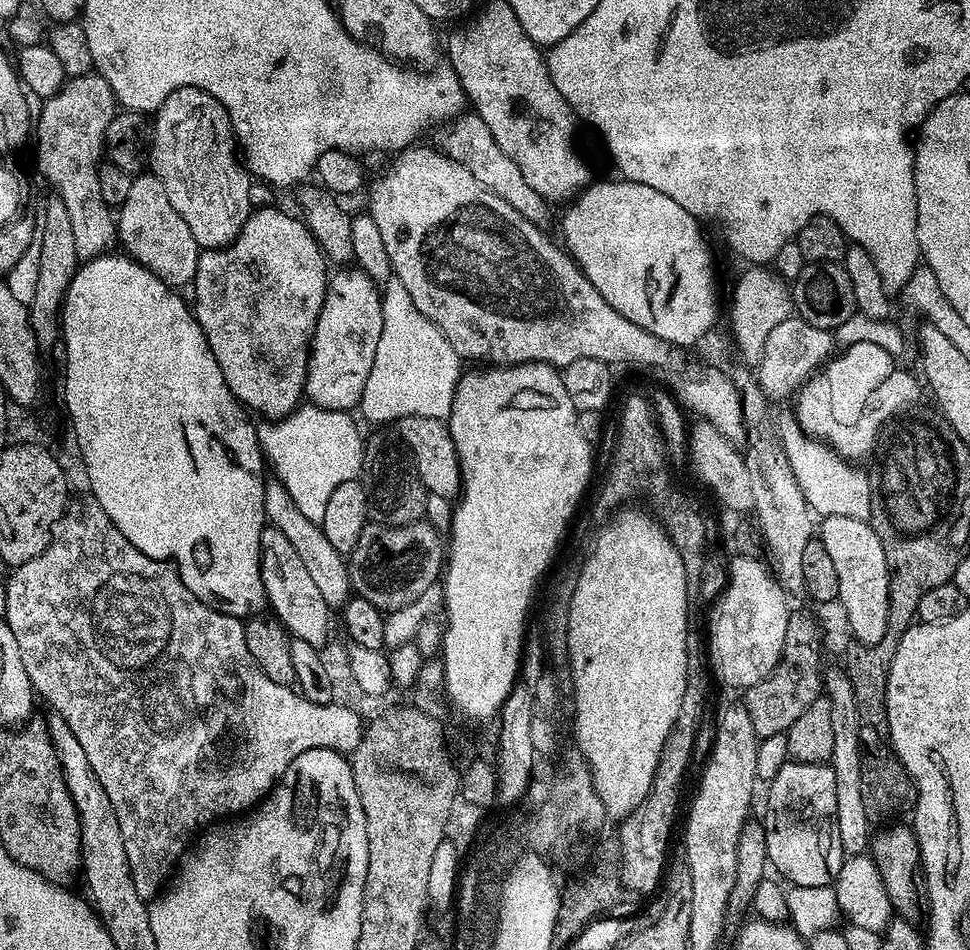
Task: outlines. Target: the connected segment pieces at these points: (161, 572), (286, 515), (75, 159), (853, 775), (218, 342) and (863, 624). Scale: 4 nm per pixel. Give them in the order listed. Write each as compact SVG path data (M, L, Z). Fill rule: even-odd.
M84 494L84 496L78 497L77 500L76 497L69 499L68 507L64 510L64 516L60 519L58 531L53 535L50 546L46 546L46 550L42 550L42 554L38 554L38 558L30 558L30 562L15 565L11 572L12 577L6 581L6 614L3 619L8 621L10 630L14 634L14 642L18 642L18 654L22 654L22 666L26 666L26 674L32 683L33 693L39 699L41 696L49 704L47 707L64 719L66 726L70 726L74 738L78 738L82 750L86 750L86 758L90 761L90 767L94 769L94 774L98 774L98 782L102 782L102 790L106 790L106 798L110 798L110 806L114 806L114 814L118 814L118 830L122 830L122 846L126 846L126 862L130 862L130 870L134 878L134 890L138 890L138 898L142 898L146 902L151 902L161 889L165 887L170 873L180 863L181 856L184 855L190 841L197 833L209 827L213 822L220 822L225 818L243 814L259 804L276 787L277 782L282 778L282 774L290 766L290 762L294 762L294 758L298 758L298 754L302 754L311 748L333 748L333 750L341 754L351 754L355 752L356 747L362 742L366 724L365 721L360 721L360 716L354 709L343 708L339 702L315 704L313 700L308 700L300 695L295 687L278 686L278 682L270 682L270 678L266 678L266 674L262 674L262 670L258 670L258 662L254 662L254 657L250 655L250 649L246 647L245 621L239 616L222 614L218 610L206 606L198 598L194 598L194 594L190 594L190 590L186 590L186 586L176 569L163 560L155 560L146 554L142 554L142 550L138 550L133 546L118 530L118 526L114 526L110 522L106 510L102 510L102 506L90 494Z
M269 479L264 485L264 515L271 527L282 530L282 534L290 538L294 550L301 556L306 571L310 573L311 580L321 592L329 609L343 609L353 595L352 580L348 577L345 557L338 550L334 550L334 546L330 546L320 525L310 522L310 518L306 518L306 514L302 514L302 510L294 506L294 498L290 498L286 486L282 486L282 482L278 479Z
M98 74L87 76L74 76L65 83L53 96L47 97L40 108L40 117L34 120L34 148L36 144L36 164L40 172L53 184L55 195L66 202L66 210L70 213L70 223L74 230L74 246L76 255L81 261L92 260L95 256L103 256L109 251L108 248L118 240L116 220L113 209L102 202L102 193L98 187L98 170L102 163L100 151L106 148L108 127L116 118L118 105L116 95L112 88Z
M829 671L825 675L824 692L831 704L833 719L833 753L829 760L834 770L835 793L837 795L837 813L839 841L845 855L863 855L871 845L872 829L862 801L861 792L861 758L863 749L860 743L860 719L857 714L857 703L854 702L853 686L848 677L841 671Z
M257 207L249 215L248 221L242 226L242 230L233 244L228 245L226 248L209 248L201 251L194 281L194 289L196 288L194 311L196 320L206 334L206 342L222 370L222 378L226 378L226 382L230 386L232 393L236 395L236 399L244 405L249 413L255 414L257 412L258 415L264 416L260 418L263 418L265 421L275 422L283 420L285 416L289 416L302 403L304 383L308 377L308 354L312 346L314 330L318 326L318 314L322 310L324 299L326 298L330 264L324 252L320 249L320 243L312 237L312 232L303 219L297 218L295 215L293 215L294 217L287 216L286 213L279 212L276 208L259 208Z
M834 514L819 521L818 539L834 562L838 574L838 604L844 607L844 616L854 640L867 645L882 642L890 610L890 578L878 534L868 520L841 518Z

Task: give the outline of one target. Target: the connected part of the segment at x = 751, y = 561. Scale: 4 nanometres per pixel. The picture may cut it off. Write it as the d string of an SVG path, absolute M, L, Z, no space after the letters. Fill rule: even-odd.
M732 556L728 589L716 600L708 620L706 657L710 672L728 688L747 690L762 682L776 669L786 642L790 605L786 591L763 559Z

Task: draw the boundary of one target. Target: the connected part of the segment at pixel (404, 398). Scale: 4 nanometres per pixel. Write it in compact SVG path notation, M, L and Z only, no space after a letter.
M391 279L382 288L382 338L362 401L372 416L395 422L403 416L421 416L447 421L454 406L454 394L462 375L460 355L446 342L442 330L414 306L414 298L398 279Z

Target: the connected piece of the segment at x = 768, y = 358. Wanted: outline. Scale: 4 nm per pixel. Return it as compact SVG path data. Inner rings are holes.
M790 315L766 338L766 346L762 346L760 363L755 365L756 380L760 384L769 401L784 400L793 397L809 377L821 369L832 356L834 336L832 332L818 330L818 326L810 326L798 315Z

